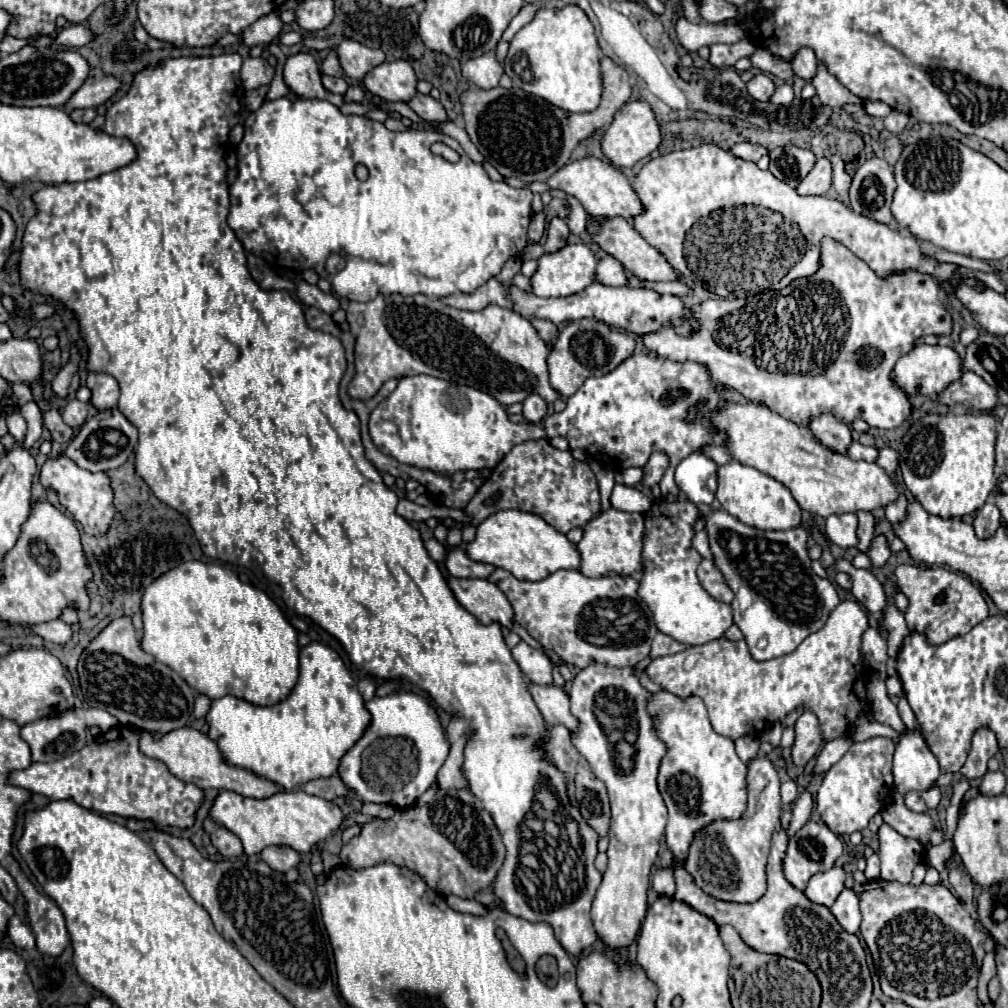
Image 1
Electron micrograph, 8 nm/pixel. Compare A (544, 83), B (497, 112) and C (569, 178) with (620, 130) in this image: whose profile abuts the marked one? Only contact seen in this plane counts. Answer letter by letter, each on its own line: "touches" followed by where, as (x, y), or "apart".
A: apart
B: touches (615, 113)
C: touches (612, 164)

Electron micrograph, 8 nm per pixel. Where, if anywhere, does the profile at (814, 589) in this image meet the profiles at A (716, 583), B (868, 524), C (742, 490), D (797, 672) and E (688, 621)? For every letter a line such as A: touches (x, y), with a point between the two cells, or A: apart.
A: touches (722, 574)
B: apart
C: touches (752, 525)
D: touches (797, 646)
E: touches (732, 612)

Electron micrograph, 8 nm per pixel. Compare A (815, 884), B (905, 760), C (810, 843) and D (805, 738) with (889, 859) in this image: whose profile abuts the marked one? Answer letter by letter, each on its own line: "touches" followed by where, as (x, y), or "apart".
A: apart
B: apart
C: apart
D: apart

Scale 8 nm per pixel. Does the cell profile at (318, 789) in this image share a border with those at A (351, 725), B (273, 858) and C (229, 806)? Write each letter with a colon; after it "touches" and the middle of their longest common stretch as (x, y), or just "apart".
A: touches (318, 777)
B: apart
C: touches (315, 795)

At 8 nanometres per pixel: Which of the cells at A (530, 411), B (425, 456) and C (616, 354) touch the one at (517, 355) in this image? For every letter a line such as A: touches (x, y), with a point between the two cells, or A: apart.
A: touches (535, 393)
B: touches (457, 384)
C: touches (548, 374)

